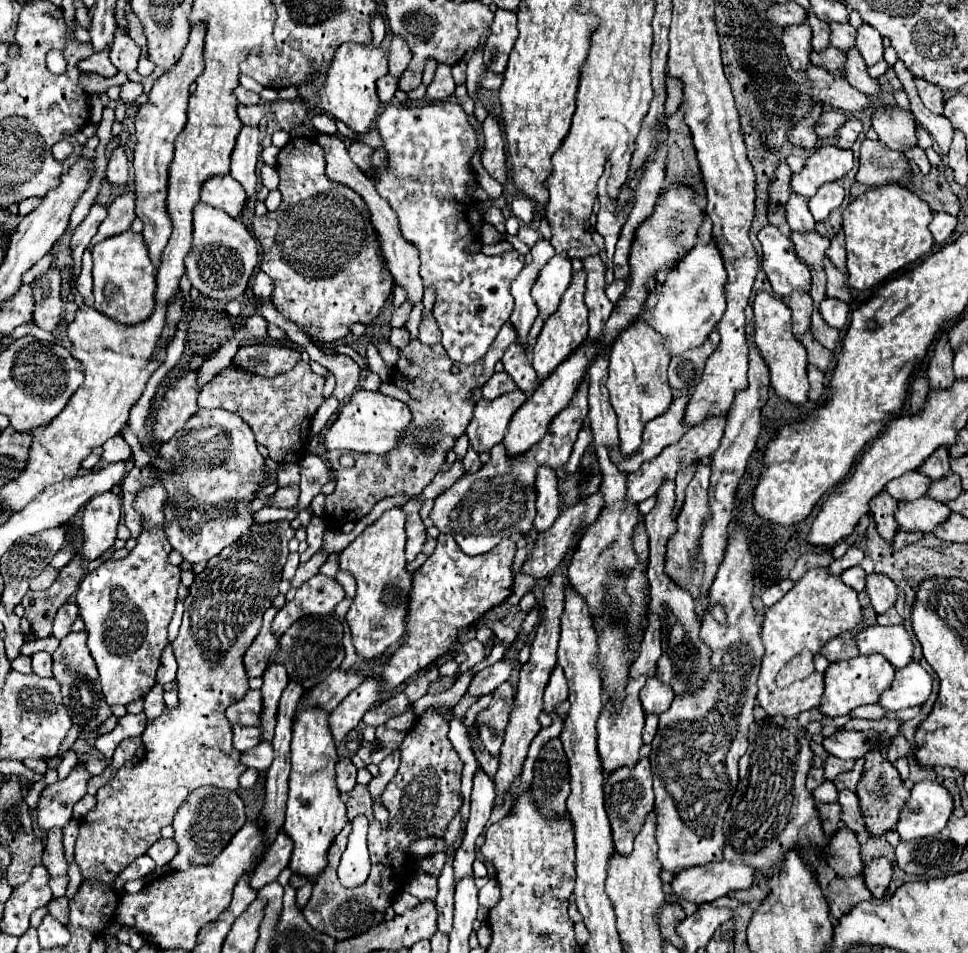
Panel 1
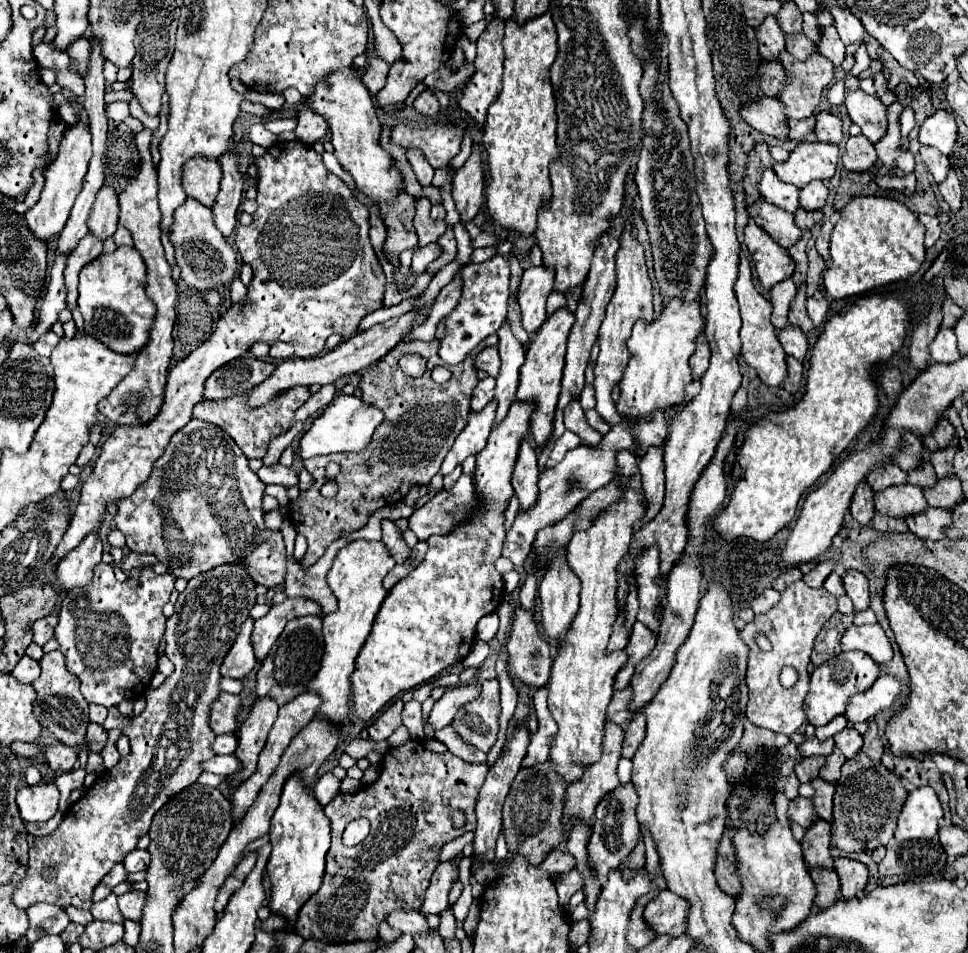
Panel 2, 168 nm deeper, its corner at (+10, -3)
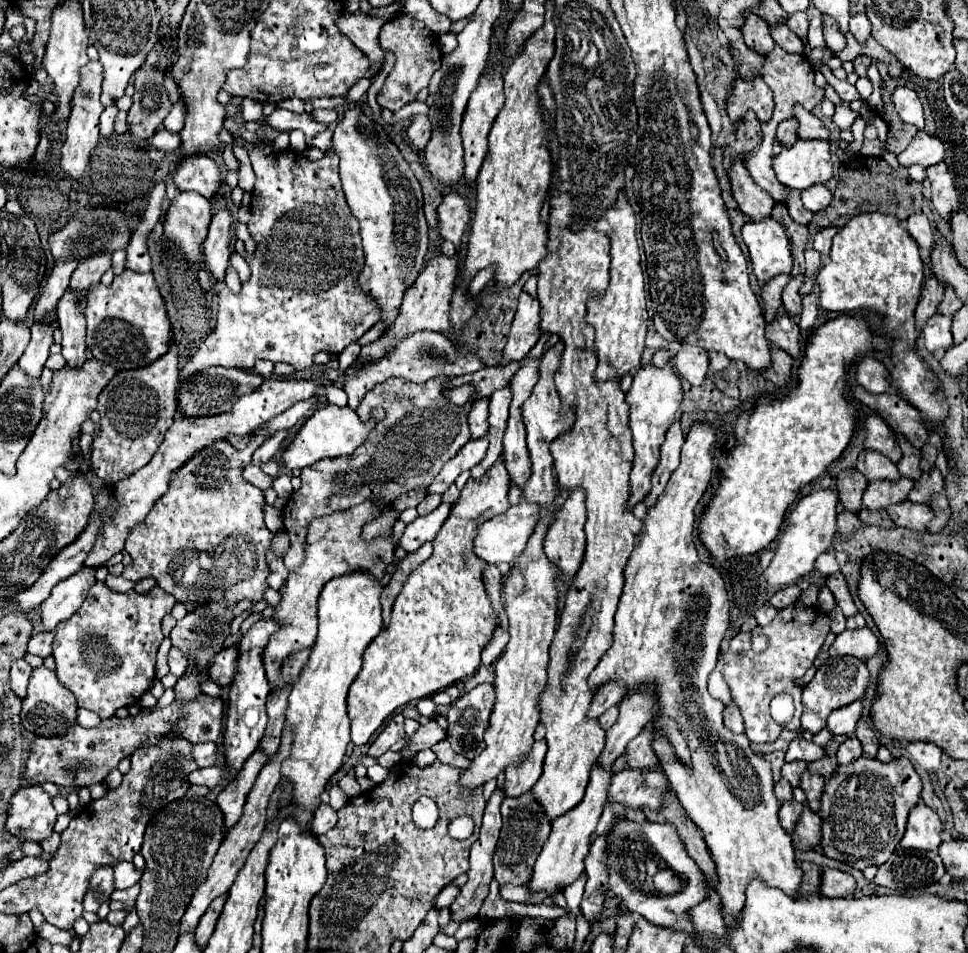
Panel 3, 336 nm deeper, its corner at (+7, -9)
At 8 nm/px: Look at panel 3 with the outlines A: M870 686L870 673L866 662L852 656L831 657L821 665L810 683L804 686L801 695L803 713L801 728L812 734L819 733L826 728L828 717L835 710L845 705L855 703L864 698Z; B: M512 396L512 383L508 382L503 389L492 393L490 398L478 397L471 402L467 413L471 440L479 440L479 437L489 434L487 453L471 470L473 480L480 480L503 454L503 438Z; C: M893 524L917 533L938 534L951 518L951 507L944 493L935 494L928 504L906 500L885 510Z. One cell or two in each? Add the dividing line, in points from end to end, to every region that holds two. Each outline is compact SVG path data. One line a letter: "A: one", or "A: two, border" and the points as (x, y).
A: one
B: two, border (489, 398), (488, 416), (487, 433)
C: two, border (928, 504), (934, 513), (934, 516), (927, 524), (928, 531)

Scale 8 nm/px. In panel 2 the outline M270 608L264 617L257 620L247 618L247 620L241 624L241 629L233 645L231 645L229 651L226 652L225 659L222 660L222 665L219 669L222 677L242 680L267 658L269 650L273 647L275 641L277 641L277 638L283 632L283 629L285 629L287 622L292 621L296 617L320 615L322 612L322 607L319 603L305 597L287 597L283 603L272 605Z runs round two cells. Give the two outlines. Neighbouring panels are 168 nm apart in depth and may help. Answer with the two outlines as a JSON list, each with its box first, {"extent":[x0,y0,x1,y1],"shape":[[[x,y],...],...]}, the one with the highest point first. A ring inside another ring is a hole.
[{"extent":[251,597,322,665],"shape":[[[287,597],[283,603],[272,605],[264,617],[254,620],[251,646],[258,665],[267,658],[269,650],[285,629],[287,622],[304,615],[320,615],[322,607],[316,601],[305,597]]]},{"extent":[219,618,258,680],"shape":[[[247,618],[241,624],[237,637],[233,645],[225,654],[225,659],[222,660],[222,665],[219,669],[222,677],[242,680],[258,665],[255,660],[253,646],[251,646],[251,633],[253,630],[254,620]]]}]

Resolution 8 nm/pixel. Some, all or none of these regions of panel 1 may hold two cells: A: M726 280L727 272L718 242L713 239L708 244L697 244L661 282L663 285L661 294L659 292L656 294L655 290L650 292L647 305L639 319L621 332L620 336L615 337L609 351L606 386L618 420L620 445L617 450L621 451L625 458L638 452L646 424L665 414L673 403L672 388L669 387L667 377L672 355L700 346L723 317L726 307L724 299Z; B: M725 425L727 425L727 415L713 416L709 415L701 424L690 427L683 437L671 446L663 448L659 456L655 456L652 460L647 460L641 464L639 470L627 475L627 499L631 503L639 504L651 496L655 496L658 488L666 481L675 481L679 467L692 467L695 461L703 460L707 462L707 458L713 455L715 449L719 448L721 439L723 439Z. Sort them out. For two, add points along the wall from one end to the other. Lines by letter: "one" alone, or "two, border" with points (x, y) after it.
A: two, border (656, 294), (649, 324), (665, 338), (665, 345), (672, 354)
B: one

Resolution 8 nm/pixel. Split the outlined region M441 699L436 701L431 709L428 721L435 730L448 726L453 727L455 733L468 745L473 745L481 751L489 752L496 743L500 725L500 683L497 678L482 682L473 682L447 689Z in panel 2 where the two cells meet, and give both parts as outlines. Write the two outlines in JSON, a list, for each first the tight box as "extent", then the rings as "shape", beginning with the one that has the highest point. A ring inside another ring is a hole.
[{"extent":[450,678,500,752],"shape":[[[497,678],[480,682],[481,694],[461,704],[450,724],[468,745],[489,752],[496,743],[500,725],[500,683]]]},{"extent":[428,682,481,730],"shape":[[[480,682],[447,689],[445,694],[440,697],[441,699],[438,699],[433,705],[428,718],[429,725],[435,730],[450,726],[458,707],[461,707],[461,704],[470,703],[470,700],[475,700],[478,694],[481,694]]]}]

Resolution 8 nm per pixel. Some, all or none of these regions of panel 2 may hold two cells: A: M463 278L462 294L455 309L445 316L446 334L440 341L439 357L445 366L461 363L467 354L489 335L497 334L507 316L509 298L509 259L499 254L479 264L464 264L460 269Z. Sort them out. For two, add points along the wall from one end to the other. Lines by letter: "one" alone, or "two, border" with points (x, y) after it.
A: one

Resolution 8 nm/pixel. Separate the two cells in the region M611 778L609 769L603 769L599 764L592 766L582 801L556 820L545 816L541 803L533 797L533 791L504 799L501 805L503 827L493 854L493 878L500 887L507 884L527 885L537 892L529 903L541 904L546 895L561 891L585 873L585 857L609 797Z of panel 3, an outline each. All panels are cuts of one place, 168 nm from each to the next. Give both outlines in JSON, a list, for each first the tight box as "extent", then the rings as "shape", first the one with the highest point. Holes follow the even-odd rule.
[{"extent":[527,764,612,903],"shape":[[[599,764],[592,766],[590,780],[580,804],[564,813],[564,815],[560,815],[556,820],[551,820],[551,832],[546,844],[542,847],[539,857],[536,858],[532,877],[529,884],[527,884],[529,889],[537,892],[537,895],[529,903],[543,903],[546,895],[561,891],[576,881],[582,873],[585,873],[585,857],[588,856],[591,847],[590,839],[594,831],[596,831],[598,820],[600,820],[603,813],[604,804],[609,797],[611,778],[612,773],[609,769],[603,769]]]},{"extent":[493,791,551,887],"shape":[[[533,791],[504,799],[501,805],[501,820],[503,827],[493,854],[493,878],[500,887],[507,884],[527,885],[532,877],[536,858],[551,832],[551,820],[545,816],[541,803],[533,797]]]}]

